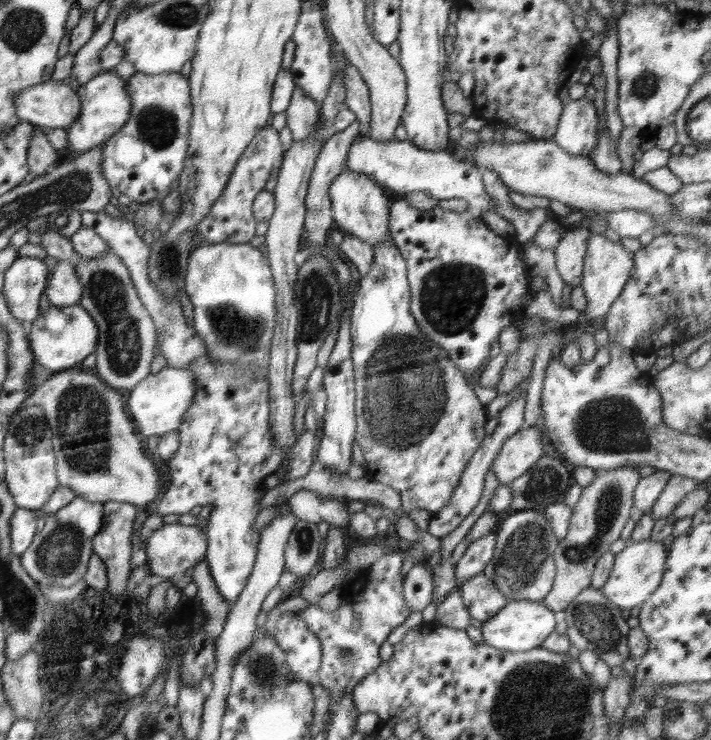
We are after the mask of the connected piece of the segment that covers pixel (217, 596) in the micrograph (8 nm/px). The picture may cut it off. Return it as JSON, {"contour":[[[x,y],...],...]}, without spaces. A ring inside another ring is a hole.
{"contour":[[[206,559],[198,561],[193,569],[193,582],[198,588],[197,595],[201,600],[202,610],[205,614],[205,621],[200,629],[204,629],[208,635],[212,635],[214,639],[218,640],[233,605],[228,604],[216,588]]]}

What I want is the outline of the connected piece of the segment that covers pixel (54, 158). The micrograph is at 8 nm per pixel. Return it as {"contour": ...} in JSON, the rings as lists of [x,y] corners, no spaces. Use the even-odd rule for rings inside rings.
{"contour":[[[34,125],[34,131],[30,137],[27,163],[29,172],[35,174],[35,178],[42,176],[61,159],[61,153],[46,138],[46,131],[45,127]]]}

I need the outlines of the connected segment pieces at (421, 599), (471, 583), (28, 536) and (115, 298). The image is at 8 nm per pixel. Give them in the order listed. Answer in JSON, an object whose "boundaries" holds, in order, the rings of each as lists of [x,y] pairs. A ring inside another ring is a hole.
{"boundaries":[[[[419,556],[416,564],[412,566],[402,582],[402,593],[404,601],[410,607],[410,612],[422,612],[432,602],[434,594],[433,571],[428,569],[427,564],[419,563]]],[[[484,572],[468,579],[461,588],[462,602],[471,618],[484,622],[506,605],[507,598]]],[[[20,508],[13,512],[10,519],[11,552],[16,556],[22,555],[36,536],[36,522],[39,511]]],[[[48,226],[40,236],[41,246],[49,257],[74,265],[82,288],[80,306],[90,313],[98,328],[95,350],[97,363],[94,371],[113,389],[126,388],[130,391],[151,373],[156,332],[152,316],[138,298],[128,269],[122,259],[112,252],[84,259],[74,251],[69,238],[54,232]]]]}

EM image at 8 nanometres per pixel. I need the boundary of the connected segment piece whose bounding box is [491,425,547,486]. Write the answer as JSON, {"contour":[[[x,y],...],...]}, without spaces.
{"contour":[[[523,427],[510,436],[494,459],[492,471],[500,485],[510,486],[547,453],[541,428]]]}

